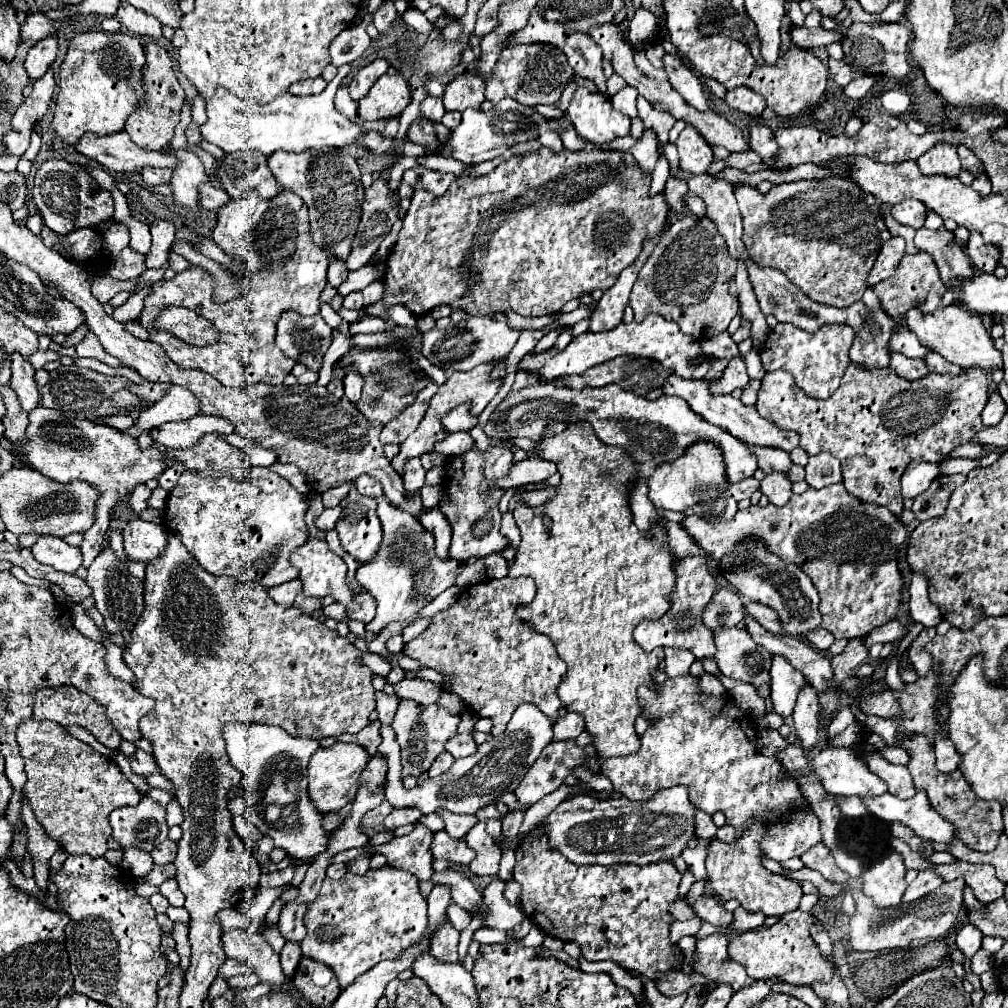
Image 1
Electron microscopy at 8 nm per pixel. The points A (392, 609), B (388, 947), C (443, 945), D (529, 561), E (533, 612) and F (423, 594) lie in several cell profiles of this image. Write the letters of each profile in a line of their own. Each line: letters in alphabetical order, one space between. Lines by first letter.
A F
B
C
D E

